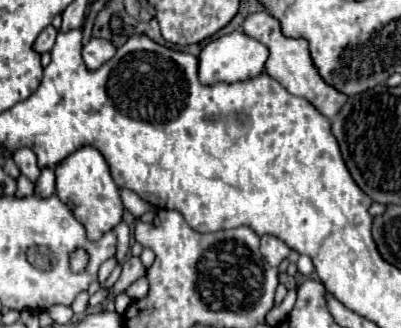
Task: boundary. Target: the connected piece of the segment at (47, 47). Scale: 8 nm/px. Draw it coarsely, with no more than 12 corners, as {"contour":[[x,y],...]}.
{"contour":[[54,26],[44,28],[36,42],[34,50],[38,54],[50,52],[56,40]]}

